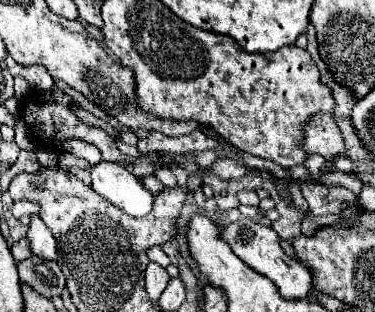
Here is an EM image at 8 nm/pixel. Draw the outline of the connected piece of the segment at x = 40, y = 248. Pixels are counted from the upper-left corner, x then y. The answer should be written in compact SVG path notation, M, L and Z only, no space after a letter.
M31 215L29 231L27 231L27 241L31 247L31 253L43 259L57 259L57 243L55 237L51 235L49 227L41 221L39 215Z

